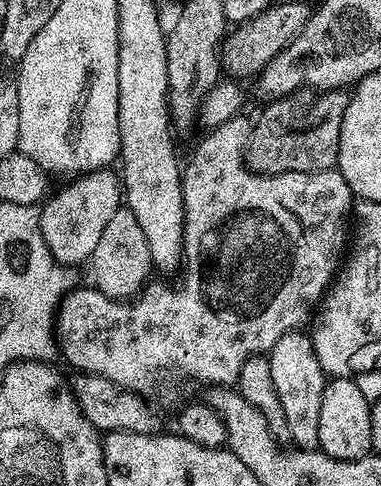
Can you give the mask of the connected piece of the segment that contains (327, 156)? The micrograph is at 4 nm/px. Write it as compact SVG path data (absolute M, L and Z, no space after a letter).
M309 90L295 92L283 100L265 105L259 120L253 121L250 141L246 143L247 168L264 176L285 172L324 172L338 163L340 122L350 101L350 92L339 90L315 94Z

